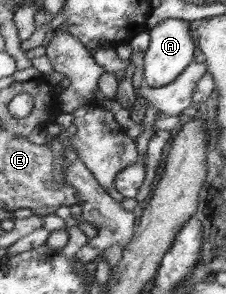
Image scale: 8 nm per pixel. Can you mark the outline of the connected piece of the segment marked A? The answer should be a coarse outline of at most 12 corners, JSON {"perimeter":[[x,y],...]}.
{"perimeter":[[188,22],[149,29],[144,84],[166,87],[190,67]]}

